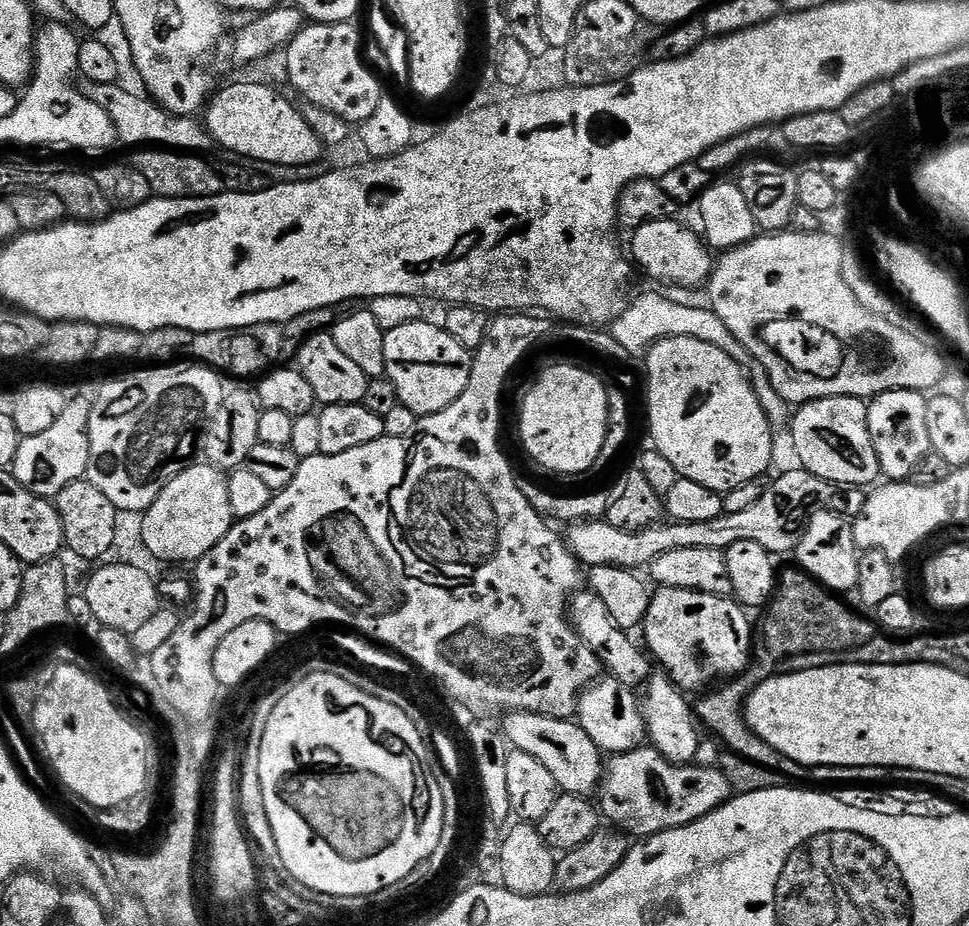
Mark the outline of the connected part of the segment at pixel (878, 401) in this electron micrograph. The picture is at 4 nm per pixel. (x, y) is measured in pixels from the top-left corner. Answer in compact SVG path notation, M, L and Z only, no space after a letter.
M914 390L883 392L868 404L870 438L874 442L874 454L878 454L880 475L888 482L908 482L914 466L932 452L930 434L926 430L926 406L928 396Z

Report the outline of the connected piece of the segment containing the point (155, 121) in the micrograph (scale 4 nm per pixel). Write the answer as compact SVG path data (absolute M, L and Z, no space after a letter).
M84 80L82 91L94 106L99 106L110 118L110 122L116 131L117 141L124 144L140 144L136 146L163 146L169 150L179 150L191 152L193 154L207 153L208 147L213 147L214 141L207 127L200 124L192 116L174 116L161 108L155 100L147 95L139 96L136 92L131 92L128 88L123 88L123 83L99 84Z

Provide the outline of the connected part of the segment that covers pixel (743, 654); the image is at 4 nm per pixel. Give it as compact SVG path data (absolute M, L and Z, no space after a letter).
M660 588L651 593L642 633L651 659L681 690L692 694L695 688L707 689L749 667L754 624L747 615L735 599L726 596Z

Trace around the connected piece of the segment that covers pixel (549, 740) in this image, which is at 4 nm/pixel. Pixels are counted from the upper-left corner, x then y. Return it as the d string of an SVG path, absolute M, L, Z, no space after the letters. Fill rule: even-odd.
M510 712L503 717L502 735L517 752L538 758L550 770L557 789L569 796L591 797L599 789L605 757L579 722L563 716L543 716L537 712ZM592 792L592 793L591 793Z

